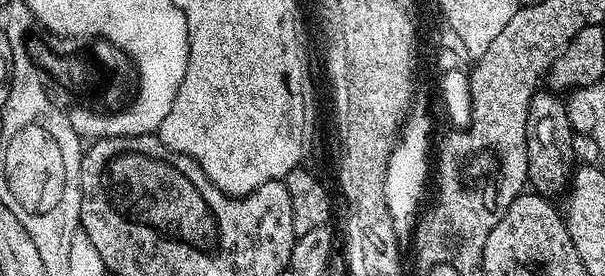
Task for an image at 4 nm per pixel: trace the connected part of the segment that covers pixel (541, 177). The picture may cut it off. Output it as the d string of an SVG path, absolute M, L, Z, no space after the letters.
M537 90L532 95L526 119L528 183L535 194L553 198L569 186L577 162L572 139L574 132L570 125L567 102L549 90Z

